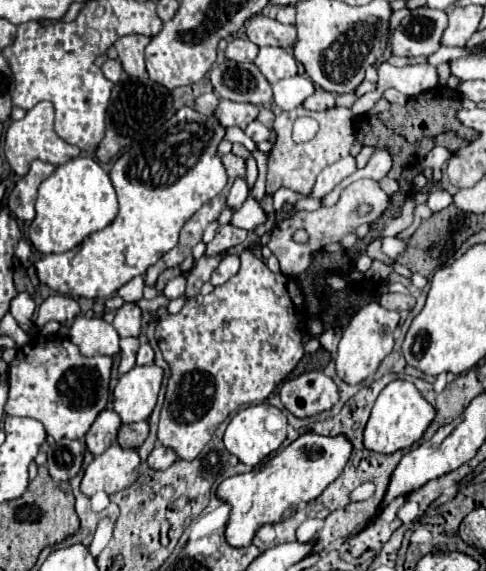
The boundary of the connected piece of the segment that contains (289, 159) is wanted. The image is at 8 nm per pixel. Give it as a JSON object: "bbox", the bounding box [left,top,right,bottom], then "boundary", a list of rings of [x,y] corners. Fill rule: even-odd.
{"bbox":[266,107,356,195],"boundary":[[[296,107],[292,111],[282,111],[276,121],[274,121],[274,131],[276,131],[276,143],[274,149],[270,151],[270,159],[268,159],[268,181],[266,181],[266,193],[272,195],[278,187],[288,187],[292,191],[298,191],[302,195],[310,195],[312,187],[316,183],[318,173],[336,163],[338,159],[342,159],[344,155],[350,153],[350,147],[356,139],[354,135],[354,113],[346,107],[334,107],[328,111],[308,111],[306,107]],[[300,115],[310,115],[320,123],[320,131],[316,133],[316,137],[308,143],[294,143],[292,141],[292,123],[296,121],[296,117]]]}

